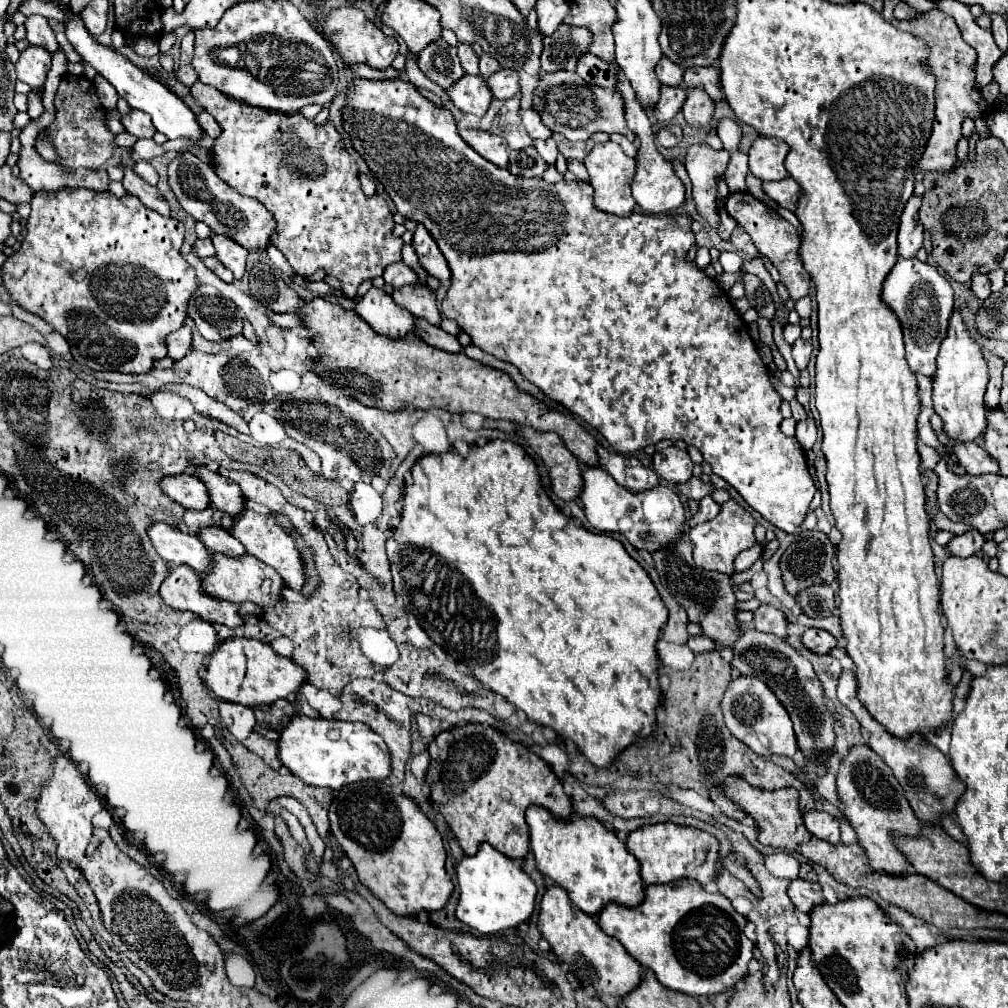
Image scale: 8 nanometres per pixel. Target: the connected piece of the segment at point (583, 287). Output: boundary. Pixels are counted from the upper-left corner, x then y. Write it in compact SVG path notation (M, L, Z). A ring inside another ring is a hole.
M357 78L347 90L347 104L343 106L343 130L351 136L353 148L361 154L369 170L377 176L385 192L395 202L397 212L409 220L423 224L435 238L451 268L451 286L443 300L443 316L455 320L461 330L471 336L475 346L493 354L499 360L513 364L525 380L535 384L545 396L563 404L585 424L595 428L617 452L631 454L665 438L683 440L685 444L699 448L703 458L711 464L713 474L729 482L743 496L743 500L765 520L789 534L793 534L801 526L809 512L809 502L813 500L813 494L817 490L807 470L805 452L795 438L789 438L779 430L779 424L783 420L779 410L783 398L769 382L767 366L757 354L757 346L749 336L745 320L729 302L727 294L723 294L719 284L705 276L705 272L699 270L695 262L685 260L689 248L695 244L695 234L691 232L691 220L687 216L611 216L593 206L593 188L589 186L589 182L561 180L557 184L549 184L543 178L513 176L507 168L491 164L489 160L479 156L467 142L463 142L463 138L457 134L453 114L447 108L437 106L425 96L421 96L409 80L395 78L377 82Z

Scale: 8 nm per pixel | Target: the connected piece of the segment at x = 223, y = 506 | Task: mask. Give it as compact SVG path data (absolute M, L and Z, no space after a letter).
M205 466L197 468L197 476L205 482L209 494L211 494L211 506L229 514L231 518L237 518L239 514L243 514L245 510L245 498L243 492L239 488L239 484L235 484L233 480L209 472Z

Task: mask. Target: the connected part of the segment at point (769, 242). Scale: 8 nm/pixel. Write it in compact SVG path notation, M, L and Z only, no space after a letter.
M747 190L731 192L725 200L725 210L751 236L751 240L759 248L759 252L765 258L769 258L771 264L777 268L777 272L781 276L781 282L789 290L789 296L793 300L799 300L799 298L807 296L809 286L811 286L811 278L801 264L801 256L799 256L801 236L799 236L799 232L785 218L781 218L775 210L769 210L763 202L759 202L757 198L751 198L751 194Z

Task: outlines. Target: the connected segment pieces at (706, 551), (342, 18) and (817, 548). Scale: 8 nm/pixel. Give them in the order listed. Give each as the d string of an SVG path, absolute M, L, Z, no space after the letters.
M733 498L727 500L725 504L721 504L721 510L713 520L703 522L703 524L689 530L695 564L701 566L703 570L715 570L715 572L731 576L735 572L733 562L735 562L737 554L741 554L743 550L747 550L755 544L753 528L755 528L753 516L743 506L739 506Z
M343 6L337 10L331 10L329 14L323 14L323 10L319 10L319 22L323 24L325 30L325 38L333 44L333 48L341 54L341 58L345 60L345 64L359 64L365 62L373 68L385 70L391 66L393 58L397 56L397 40L383 34L371 20L367 20L367 16L357 10L355 6Z
M801 530L791 542L787 552L781 556L783 576L795 576L791 582L785 582L785 588L791 596L797 596L799 590L809 586L831 584L837 574L833 570L835 546L819 530Z

